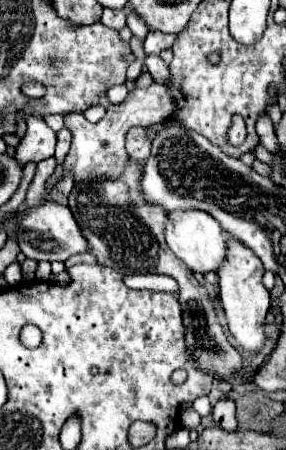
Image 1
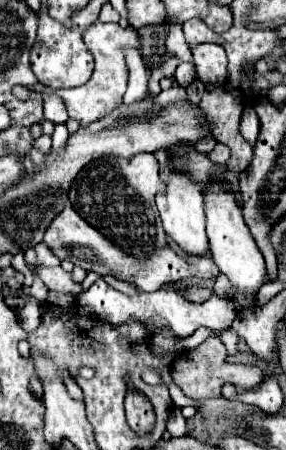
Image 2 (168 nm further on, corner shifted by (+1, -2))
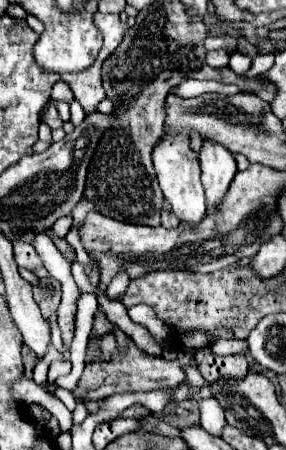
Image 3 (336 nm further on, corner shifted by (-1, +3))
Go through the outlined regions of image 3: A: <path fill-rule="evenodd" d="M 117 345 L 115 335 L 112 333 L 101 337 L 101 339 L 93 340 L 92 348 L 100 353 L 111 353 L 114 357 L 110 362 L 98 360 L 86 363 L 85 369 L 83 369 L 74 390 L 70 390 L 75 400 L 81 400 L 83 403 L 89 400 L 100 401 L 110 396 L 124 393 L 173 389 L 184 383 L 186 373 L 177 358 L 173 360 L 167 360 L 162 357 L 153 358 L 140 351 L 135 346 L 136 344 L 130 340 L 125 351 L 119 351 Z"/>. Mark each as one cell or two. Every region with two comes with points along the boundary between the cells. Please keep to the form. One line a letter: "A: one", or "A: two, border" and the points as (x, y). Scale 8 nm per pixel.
A: one

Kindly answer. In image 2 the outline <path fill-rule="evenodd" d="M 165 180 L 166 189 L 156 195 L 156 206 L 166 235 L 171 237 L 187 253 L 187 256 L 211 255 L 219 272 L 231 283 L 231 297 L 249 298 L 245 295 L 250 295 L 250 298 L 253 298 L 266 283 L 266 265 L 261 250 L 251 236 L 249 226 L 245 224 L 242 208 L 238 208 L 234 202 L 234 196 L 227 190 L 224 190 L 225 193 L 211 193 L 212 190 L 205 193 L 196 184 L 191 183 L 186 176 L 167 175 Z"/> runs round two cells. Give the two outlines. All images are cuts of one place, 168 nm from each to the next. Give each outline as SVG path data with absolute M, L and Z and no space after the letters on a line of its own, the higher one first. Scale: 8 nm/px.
M167 175L165 180L166 189L156 195L156 206L162 221L162 229L187 253L187 256L210 255L209 238L206 233L205 191L191 183L186 176Z
M229 191L225 193L211 193L204 196L206 215L206 233L209 238L210 255L219 272L231 283L231 297L253 298L266 283L265 261L261 250L251 236L249 226L245 224L242 208L234 202L234 196Z

